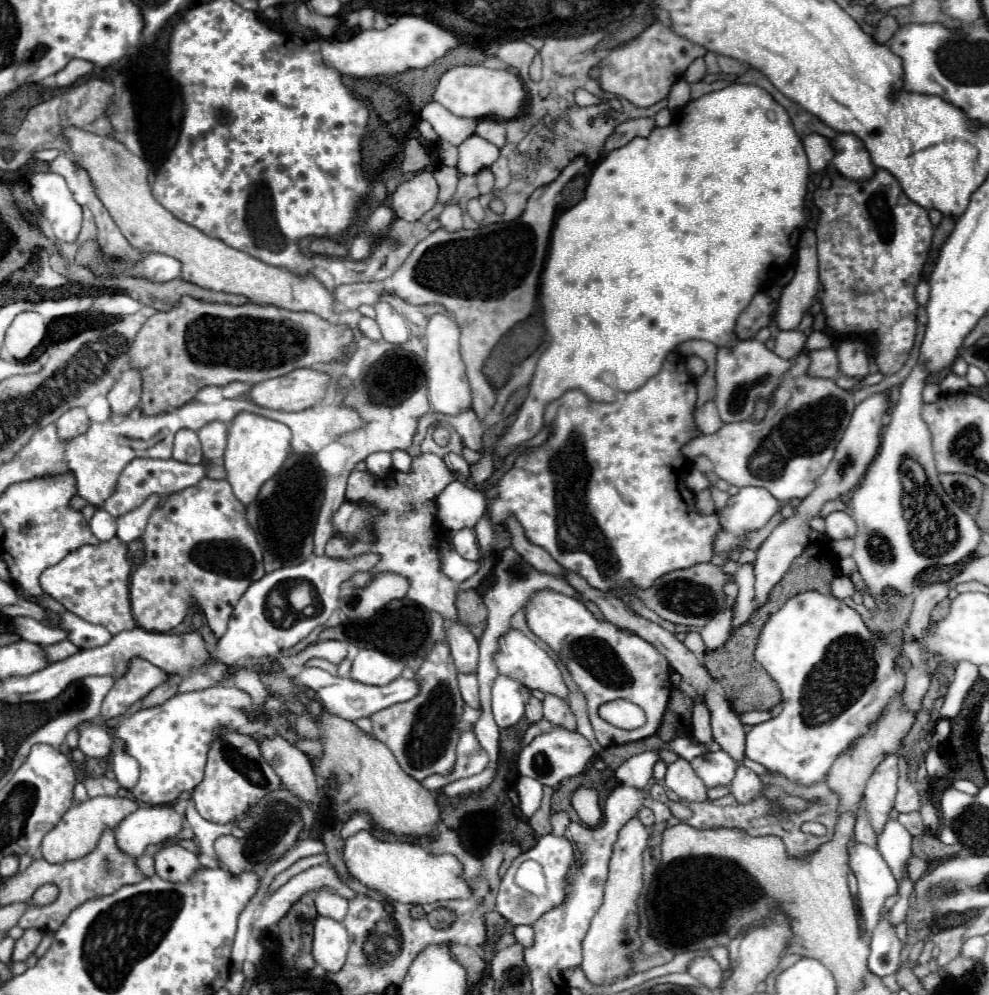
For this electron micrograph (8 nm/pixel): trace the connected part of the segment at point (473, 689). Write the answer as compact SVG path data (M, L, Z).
M476 671L474 673L458 673L458 685L460 685L460 693L462 693L464 703L474 707L474 709L480 709Z

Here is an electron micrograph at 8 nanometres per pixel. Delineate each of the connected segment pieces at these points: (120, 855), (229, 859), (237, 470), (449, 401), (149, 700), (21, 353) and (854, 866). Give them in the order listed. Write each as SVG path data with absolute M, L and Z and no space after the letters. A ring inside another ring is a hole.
M106 829L98 847L76 861L66 861L66 863L48 863L46 859L34 859L32 865L28 869L24 869L22 873L12 877L12 903L30 903L34 891L46 883L52 883L58 887L58 897L56 901L48 903L48 905L28 905L26 913L20 919L20 927L22 929L42 929L46 933L54 933L58 931L58 927L66 921L66 917L70 915L70 911L74 911L76 907L80 907L82 903L96 899L96 897L104 897L104 895L112 895L114 891L118 891L122 885L132 885L132 883L140 883L144 879L144 873L138 869L138 879L136 879L136 859L126 855L124 851L120 851L120 847L116 845L114 839L114 831Z
M222 835L216 839L214 849L216 849L216 855L218 855L222 867L226 867L228 871L238 875L248 869L250 859L244 855L244 845L240 839L236 839L232 835Z
M240 411L228 431L228 445L224 451L224 469L228 475L228 483L234 489L234 495L244 503L252 503L254 495L258 495L262 483L276 475L286 457L290 455L290 429L284 423Z
M436 313L430 317L426 331L426 381L428 381L428 399L434 411L458 415L462 407L470 407L470 385L466 379L466 369L460 357L460 331L450 315Z
M170 675L170 679L168 679L164 685L156 687L148 697L142 699L142 707L146 709L146 707L162 705L164 701L168 701L168 699L174 695L174 691L178 689L178 683L180 683L180 677L178 677L178 675Z
M22 311L10 325L6 333L6 349L16 359L26 359L32 349L44 339L46 325L40 313L34 311Z
M864 843L850 845L850 869L858 879L858 899L860 911L864 917L866 933L870 935L880 921L880 911L884 901L890 895L898 893L898 881L884 861L878 847L870 847Z

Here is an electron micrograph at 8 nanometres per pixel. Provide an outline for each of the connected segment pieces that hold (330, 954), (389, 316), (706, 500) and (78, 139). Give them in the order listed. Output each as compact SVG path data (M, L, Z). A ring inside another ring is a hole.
M318 917L314 925L314 961L328 973L336 973L344 967L350 947L348 931L342 923L330 917Z
M378 301L374 305L376 311L376 323L380 325L382 337L394 345L402 345L410 337L410 327L408 321L386 301Z
M710 487L704 489L704 491L700 491L700 493L696 493L696 507L698 507L698 511L702 511L702 513L714 513L714 511L716 511L716 509L714 509L712 495L710 495Z
M66 129L64 135L70 141L72 151L68 153L80 167L84 167L96 187L96 193L100 197L100 201L104 203L104 207L110 211L114 223L118 225L118 229L122 231L122 235L128 239L128 243L138 249L138 251L154 251L154 253L164 253L170 257L176 257L182 263L182 279L206 287L206 289L214 289L214 291L224 291L224 293L236 293L236 295L244 295L250 301L258 303L258 305L276 305L288 311L312 311L316 315L320 315L322 319L330 319L334 313L334 299L332 293L314 277L298 277L292 275L286 269L280 267L272 267L266 265L258 259L254 259L252 255L238 251L234 247L228 247L224 241L220 239L212 239L208 235L204 235L200 229L176 219L170 211L166 211L160 203L156 203L156 199L152 197L150 185L148 185L148 165L144 159L134 157L120 141L112 139L112 137L100 137L94 133L86 133L82 129Z

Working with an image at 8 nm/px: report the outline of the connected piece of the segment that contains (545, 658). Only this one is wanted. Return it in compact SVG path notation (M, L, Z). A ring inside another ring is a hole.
M510 629L506 635L502 635L498 639L498 645L500 649L494 653L494 663L498 667L498 671L506 677L512 677L512 679L518 679L522 681L528 689L540 689L544 693L552 693L552 695L558 695L562 699L568 697L568 687L564 685L562 681L562 675L560 675L560 669L558 665L550 659L550 655L546 651L542 651L532 639L528 639L522 631L518 629Z

